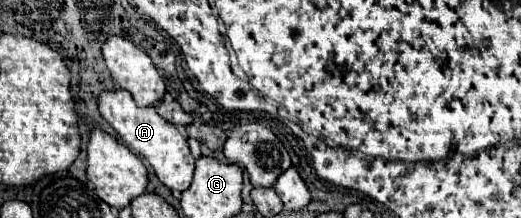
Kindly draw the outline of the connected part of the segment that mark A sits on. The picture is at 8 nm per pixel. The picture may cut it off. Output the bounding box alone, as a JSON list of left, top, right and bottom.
[98,90,194,192]

